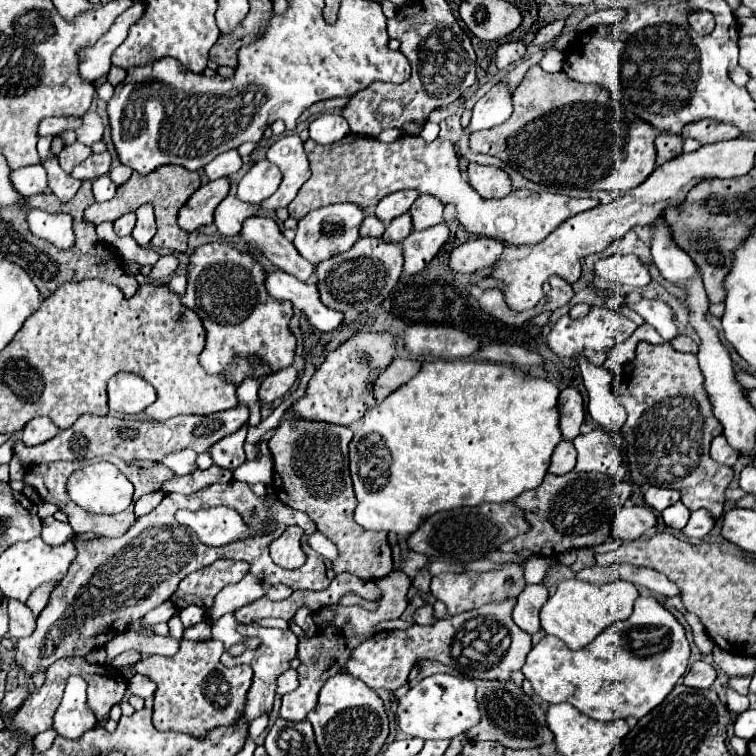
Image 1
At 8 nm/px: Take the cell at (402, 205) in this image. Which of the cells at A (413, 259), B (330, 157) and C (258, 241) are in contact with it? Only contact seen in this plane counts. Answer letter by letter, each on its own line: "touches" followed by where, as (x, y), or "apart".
A: apart
B: touches (397, 191)
C: apart

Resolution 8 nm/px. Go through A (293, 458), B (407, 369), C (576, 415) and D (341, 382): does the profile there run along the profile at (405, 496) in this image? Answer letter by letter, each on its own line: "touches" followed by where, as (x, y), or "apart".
A: touches (354, 493)
B: touches (403, 383)
C: touches (559, 416)
D: touches (366, 411)

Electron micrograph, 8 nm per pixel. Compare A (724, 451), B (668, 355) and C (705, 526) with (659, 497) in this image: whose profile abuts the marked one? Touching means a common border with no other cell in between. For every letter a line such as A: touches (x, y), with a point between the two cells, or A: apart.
A: apart
B: touches (665, 487)
C: apart

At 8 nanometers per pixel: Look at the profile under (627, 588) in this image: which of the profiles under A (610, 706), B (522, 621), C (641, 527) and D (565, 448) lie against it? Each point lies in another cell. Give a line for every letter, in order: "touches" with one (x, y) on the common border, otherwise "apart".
A: touches (597, 635)
B: touches (540, 610)
C: apart
D: apart

